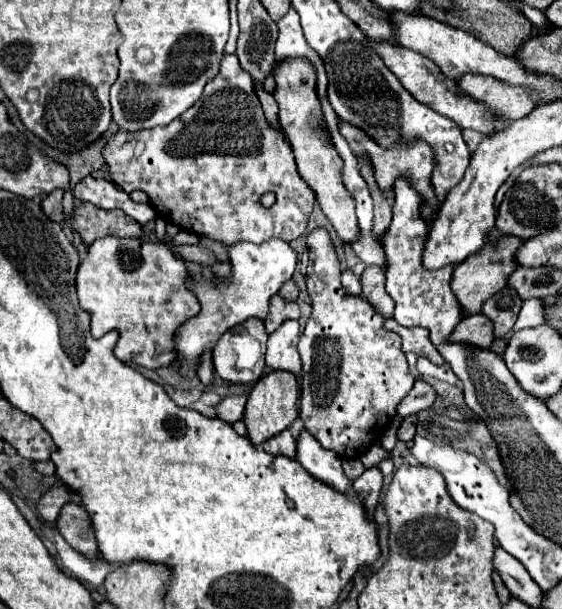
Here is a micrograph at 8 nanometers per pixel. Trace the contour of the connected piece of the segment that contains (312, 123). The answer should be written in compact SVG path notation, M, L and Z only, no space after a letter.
M289 59L289 63L281 63L281 67L275 69L277 87L273 91L273 97L279 105L281 129L295 155L297 173L315 191L321 211L331 221L341 241L347 243L349 239L357 239L355 207L353 207L353 197L341 183L341 157L333 149L321 119L321 107L317 103L317 93L315 93L315 79L317 75L307 59Z

